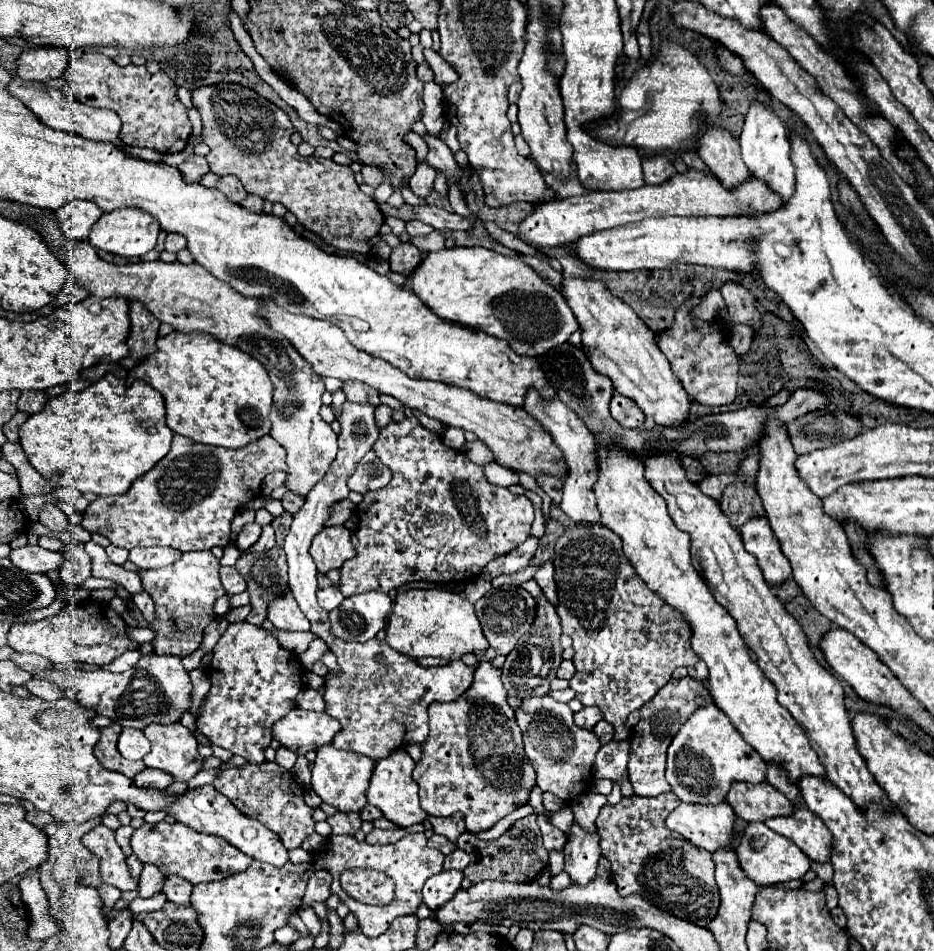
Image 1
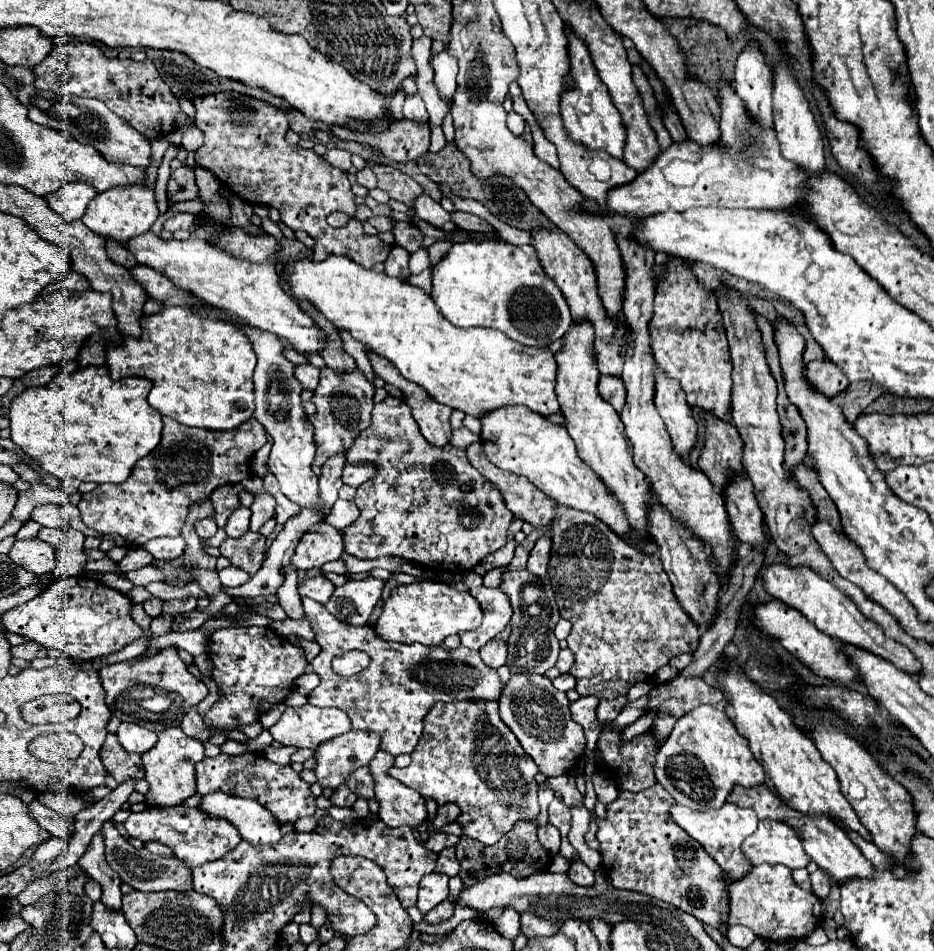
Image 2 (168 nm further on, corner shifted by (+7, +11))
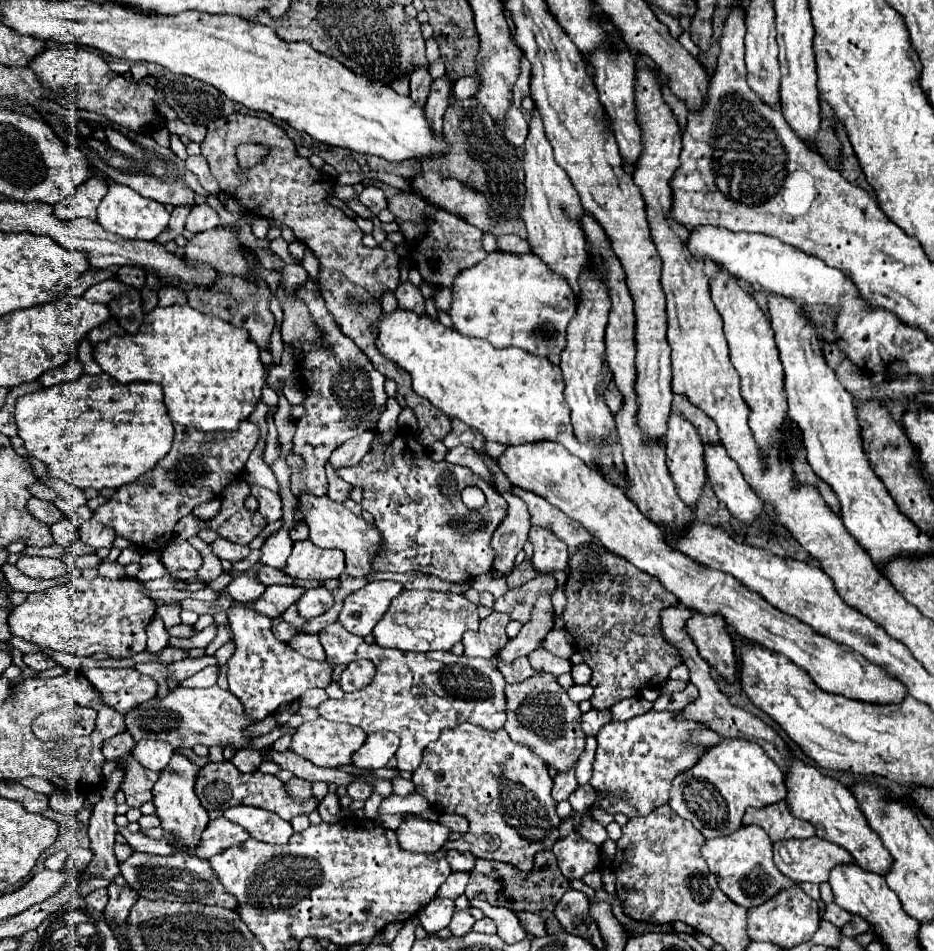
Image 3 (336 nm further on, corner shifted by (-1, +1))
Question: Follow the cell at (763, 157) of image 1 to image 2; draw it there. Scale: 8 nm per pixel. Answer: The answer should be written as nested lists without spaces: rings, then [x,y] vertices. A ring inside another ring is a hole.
[[[748,44],[740,52],[732,86],[744,100],[752,118],[764,128],[772,128],[772,70],[756,44]]]

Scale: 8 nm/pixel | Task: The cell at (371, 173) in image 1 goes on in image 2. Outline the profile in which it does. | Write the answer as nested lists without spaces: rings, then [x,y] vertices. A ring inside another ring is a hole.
[[[362,168],[362,170],[356,174],[356,182],[358,182],[360,186],[364,186],[366,190],[372,190],[372,188],[376,188],[376,184],[378,184],[378,180],[376,180],[376,174],[374,174],[370,168]]]

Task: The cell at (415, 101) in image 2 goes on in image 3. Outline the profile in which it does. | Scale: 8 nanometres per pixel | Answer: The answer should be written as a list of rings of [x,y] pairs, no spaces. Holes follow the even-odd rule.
[[[420,66],[410,76],[410,90],[412,90],[410,98],[416,100],[416,104],[420,104],[422,108],[426,106],[426,98],[428,98],[428,92],[430,92],[430,84],[432,84],[432,78],[430,78],[426,66]]]

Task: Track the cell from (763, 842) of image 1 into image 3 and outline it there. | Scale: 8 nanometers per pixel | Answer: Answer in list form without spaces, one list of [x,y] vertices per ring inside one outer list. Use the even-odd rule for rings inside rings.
[[[818,836],[806,840],[792,838],[774,842],[776,868],[798,884],[822,884],[828,880],[828,872],[832,870],[832,866],[844,862],[852,862],[852,856],[844,848]]]

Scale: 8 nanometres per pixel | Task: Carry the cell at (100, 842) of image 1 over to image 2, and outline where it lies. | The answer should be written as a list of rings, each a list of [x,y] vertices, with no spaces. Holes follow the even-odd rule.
[[[106,822],[100,830],[104,834],[106,844],[106,860],[112,870],[118,872],[122,882],[128,882],[134,890],[154,892],[154,890],[180,890],[190,892],[192,890],[192,870],[188,864],[180,864],[176,856],[164,856],[164,854],[152,854],[146,848],[136,850],[126,838],[118,834],[118,830],[112,826],[112,822]]]

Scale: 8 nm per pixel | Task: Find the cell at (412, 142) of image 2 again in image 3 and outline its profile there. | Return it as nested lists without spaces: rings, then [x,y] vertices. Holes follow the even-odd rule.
[[[442,76],[432,82],[430,96],[426,102],[426,120],[432,126],[432,132],[436,136],[442,134],[442,124],[444,124],[444,112],[448,106],[448,92],[450,92],[450,80],[448,76]]]

